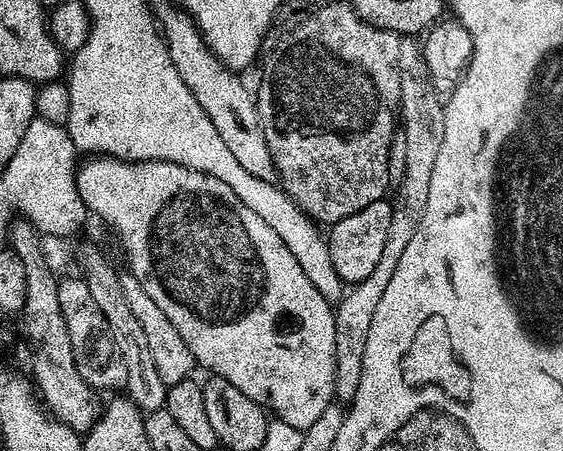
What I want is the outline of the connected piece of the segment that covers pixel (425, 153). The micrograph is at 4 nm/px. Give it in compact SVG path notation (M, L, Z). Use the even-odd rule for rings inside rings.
M405 36L400 39L401 55L397 62L401 65L401 114L399 110L399 122L403 125L403 131L406 136L406 157L405 170L402 180L397 184L397 196L393 198L393 208L391 216L390 231L387 232L386 243L383 244L382 255L374 271L367 279L356 283L351 289L348 289L336 303L334 307L335 320L335 384L333 385L334 397L343 404L352 403L357 395L359 381L362 380L363 353L366 351L367 335L370 332L371 320L375 316L375 308L383 298L383 293L387 290L391 282L395 269L399 266L399 259L403 256L404 249L411 242L411 237L415 234L415 229L421 223L423 212L427 208L427 197L430 191L431 172L433 171L435 159L439 157L439 148L443 145L443 120L445 112L442 99L433 87L433 82L429 76L427 64L424 62L422 47L418 39L413 36Z

